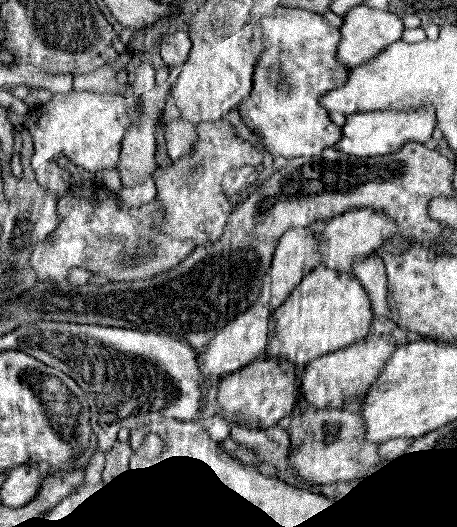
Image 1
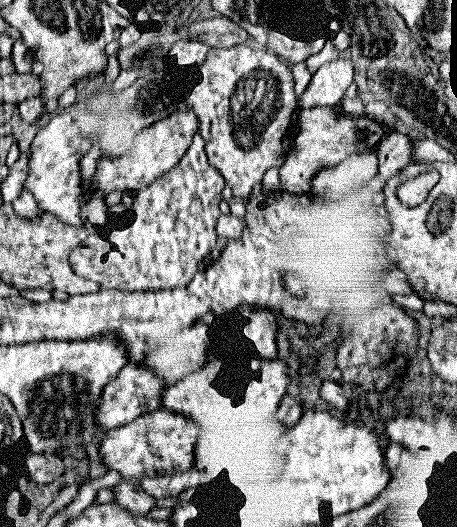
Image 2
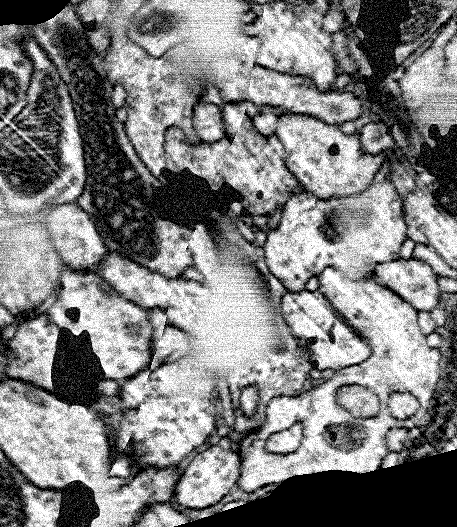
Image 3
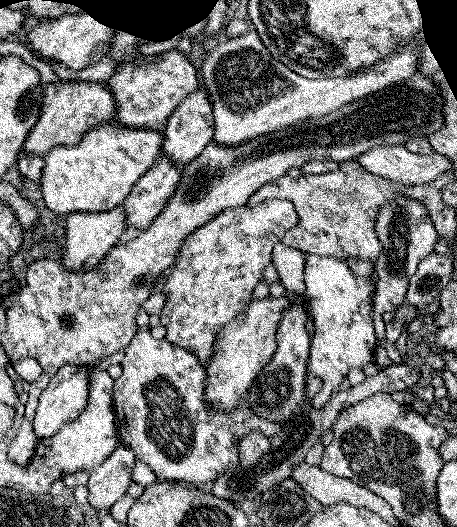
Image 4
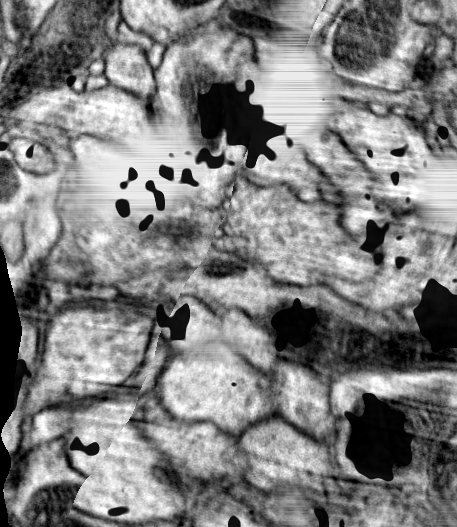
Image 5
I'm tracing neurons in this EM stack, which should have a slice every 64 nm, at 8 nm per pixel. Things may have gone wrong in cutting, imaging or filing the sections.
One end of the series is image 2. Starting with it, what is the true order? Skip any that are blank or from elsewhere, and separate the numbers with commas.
2, 4, 5, 3, 1

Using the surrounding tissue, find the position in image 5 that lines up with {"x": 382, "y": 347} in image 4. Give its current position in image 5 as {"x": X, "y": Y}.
{"x": 427, "y": 129}

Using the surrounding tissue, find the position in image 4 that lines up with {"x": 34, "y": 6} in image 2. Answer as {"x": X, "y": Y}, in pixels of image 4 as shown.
{"x": 419, "y": 447}

